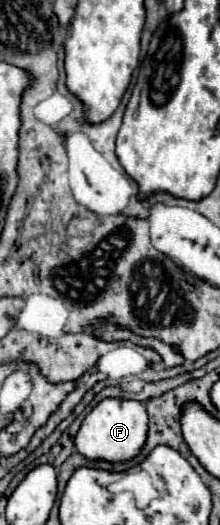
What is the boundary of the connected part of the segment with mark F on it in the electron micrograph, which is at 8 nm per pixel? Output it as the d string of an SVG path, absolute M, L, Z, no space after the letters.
M103 399L81 423L81 429L75 437L75 449L87 459L105 459L105 461L127 461L135 457L147 439L147 411L141 401L135 399Z

